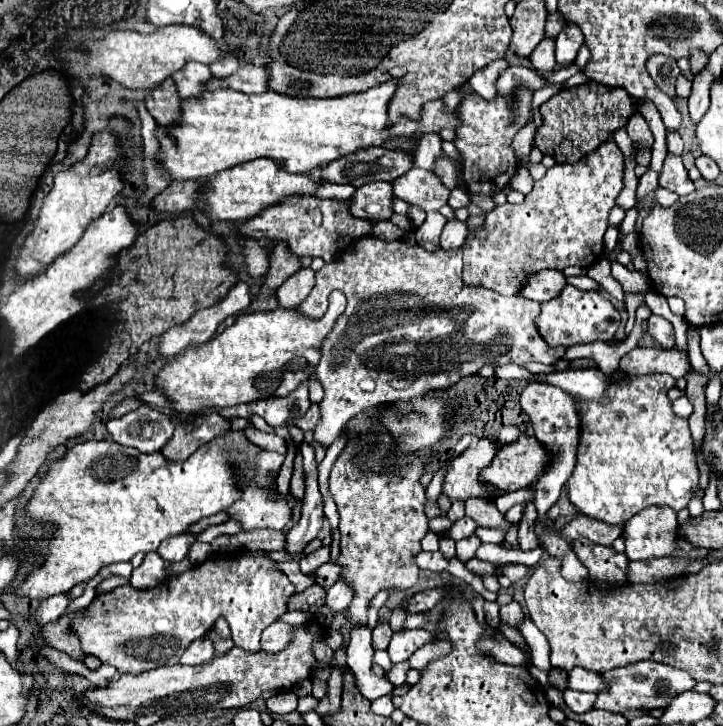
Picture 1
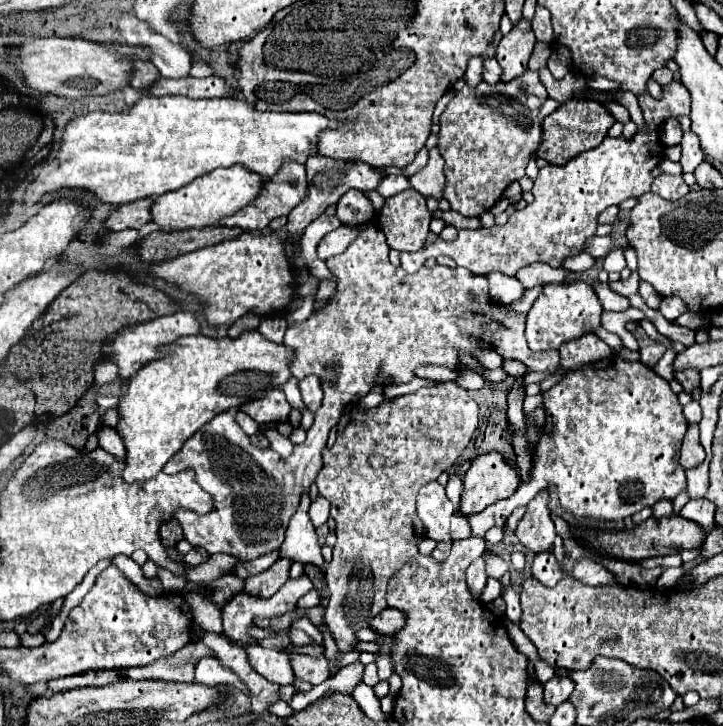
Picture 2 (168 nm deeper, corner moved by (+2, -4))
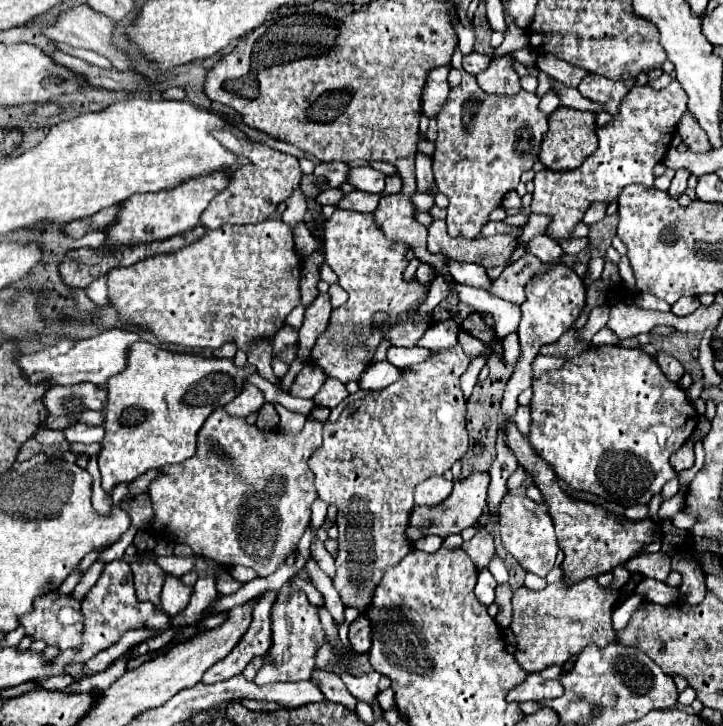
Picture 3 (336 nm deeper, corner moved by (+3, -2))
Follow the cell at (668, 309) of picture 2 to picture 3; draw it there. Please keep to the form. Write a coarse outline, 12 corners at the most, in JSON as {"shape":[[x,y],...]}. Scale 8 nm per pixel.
{"shape":[[680,298],[672,304],[676,316],[688,316],[700,306],[698,298]]}

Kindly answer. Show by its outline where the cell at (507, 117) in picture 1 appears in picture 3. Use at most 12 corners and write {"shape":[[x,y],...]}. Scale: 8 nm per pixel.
{"shape":[[462,70],[432,156],[450,236],[480,236],[532,170],[538,96]]}

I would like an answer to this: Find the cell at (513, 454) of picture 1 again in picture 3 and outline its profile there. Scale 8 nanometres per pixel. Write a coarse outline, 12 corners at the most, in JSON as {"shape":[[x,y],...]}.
{"shape":[[488,474],[454,482],[436,506],[414,506],[406,538],[414,544],[470,528],[486,508]]}

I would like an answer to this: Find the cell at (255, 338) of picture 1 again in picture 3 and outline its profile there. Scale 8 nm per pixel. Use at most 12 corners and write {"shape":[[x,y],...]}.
{"shape":[[134,342],[106,382],[102,488],[196,454],[254,366]]}

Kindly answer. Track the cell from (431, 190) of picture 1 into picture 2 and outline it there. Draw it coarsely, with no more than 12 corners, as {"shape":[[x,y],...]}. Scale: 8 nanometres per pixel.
{"shape":[[387,176],[377,192],[391,198],[399,192],[411,190],[407,176]]}

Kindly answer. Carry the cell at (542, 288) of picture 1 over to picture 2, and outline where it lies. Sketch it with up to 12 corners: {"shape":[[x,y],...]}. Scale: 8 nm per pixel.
{"shape":[[489,274],[489,292],[499,304],[513,304],[525,296],[515,276]]}

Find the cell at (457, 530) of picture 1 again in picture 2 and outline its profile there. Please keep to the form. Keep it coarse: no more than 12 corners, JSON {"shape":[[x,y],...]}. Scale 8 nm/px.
{"shape":[[609,356],[543,394],[531,482],[465,516],[503,528],[549,484],[623,520],[685,490],[669,382]]}

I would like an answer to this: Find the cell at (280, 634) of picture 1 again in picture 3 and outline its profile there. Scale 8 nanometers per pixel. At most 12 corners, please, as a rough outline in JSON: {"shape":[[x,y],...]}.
{"shape":[[314,670],[324,696],[356,710],[356,698],[348,692],[342,678]]}

